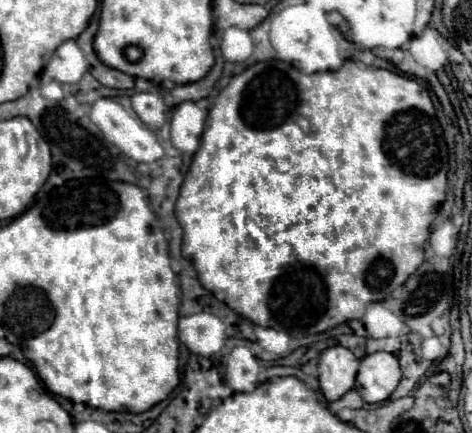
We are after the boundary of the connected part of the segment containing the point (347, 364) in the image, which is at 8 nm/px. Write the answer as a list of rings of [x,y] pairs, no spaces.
[[[331,346],[319,356],[319,386],[329,402],[339,400],[355,384],[359,360],[345,346]]]

